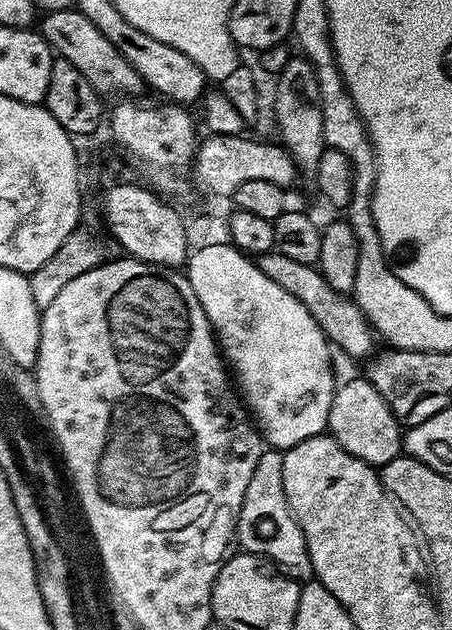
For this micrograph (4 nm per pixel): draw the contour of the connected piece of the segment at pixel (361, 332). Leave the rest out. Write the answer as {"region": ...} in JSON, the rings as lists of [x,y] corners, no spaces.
{"region":[[[273,250],[258,258],[258,267],[262,270],[262,274],[266,274],[266,278],[270,278],[270,282],[282,286],[282,290],[286,290],[286,294],[294,294],[294,298],[298,298],[298,302],[302,302],[302,306],[306,306],[306,310],[310,310],[314,322],[318,322],[329,345],[335,346],[337,349],[340,347],[346,355],[353,356],[354,359],[361,360],[361,362],[367,361],[377,351],[377,333],[362,314],[355,299],[351,295],[336,292],[330,283],[326,282],[326,278],[316,266],[296,262],[285,254]]]}

